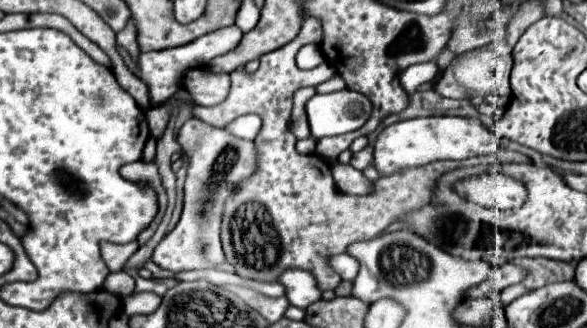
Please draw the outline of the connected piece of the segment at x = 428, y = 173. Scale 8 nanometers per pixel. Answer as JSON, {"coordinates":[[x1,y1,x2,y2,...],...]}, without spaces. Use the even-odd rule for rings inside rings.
{"coordinates":[[306,18,300,34,294,42,278,48,276,52,264,54,260,58,260,68,247,73,243,69,230,74,231,88,228,98,214,108,198,108,190,94,176,92,176,100,190,104,192,116,213,127,226,126,241,114,258,114,262,118,262,130,258,134,258,172,242,182,226,202,222,218,222,246,226,260,236,268,238,276,274,282,288,268,302,268,316,276,320,290,334,290,340,284,340,276,330,268,328,258,345,253,350,242,372,240,382,230,386,230,398,216,412,212,430,202,432,188,448,170,460,166,476,166,480,162,492,162,492,156,470,158,464,162,430,162,418,168,404,168,402,172,390,174,374,182,376,192,370,196,352,196,336,192,332,180,330,164,318,156,302,156,296,152,296,136,290,132,290,114,292,114,292,94,302,86,318,86,330,76,334,68,322,64,314,70,300,70,294,62,296,52,306,44,322,42,322,26,314,18],[246,200,262,200,262,208,256,208,256,220,252,226,234,228,236,212]]}

